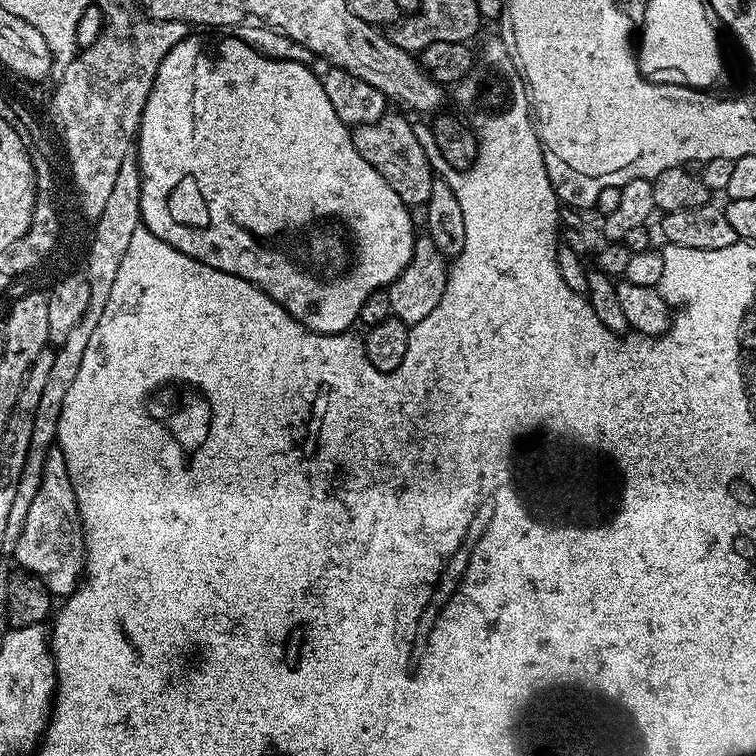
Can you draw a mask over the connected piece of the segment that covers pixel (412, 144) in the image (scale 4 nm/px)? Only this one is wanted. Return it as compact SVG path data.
M385 114L374 122L359 125L352 132L352 141L358 154L362 154L362 158L366 158L366 162L370 162L370 166L374 166L390 186L394 186L394 194L398 194L404 204L424 206L430 198L434 169L427 158L425 141L416 137L411 122L407 120L409 117L404 116Z

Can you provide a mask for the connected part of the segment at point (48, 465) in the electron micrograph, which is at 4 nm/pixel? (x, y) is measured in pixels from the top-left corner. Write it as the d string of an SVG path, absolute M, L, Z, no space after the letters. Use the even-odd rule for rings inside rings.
M53 446L46 454L38 494L34 494L24 525L20 527L20 537L14 542L16 560L24 572L32 572L38 577L53 597L67 598L82 583L86 559L85 535L64 455L60 447Z

